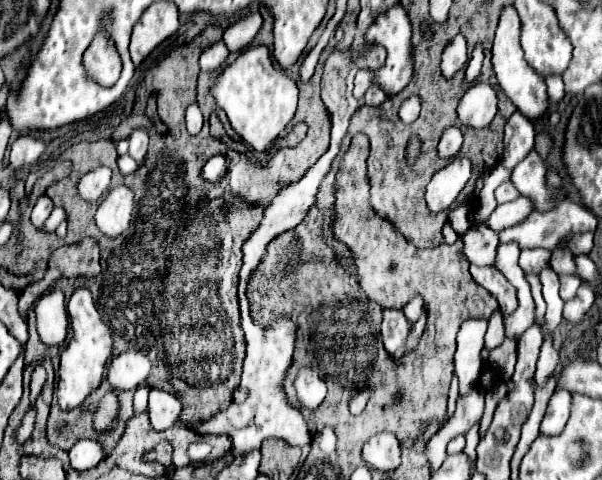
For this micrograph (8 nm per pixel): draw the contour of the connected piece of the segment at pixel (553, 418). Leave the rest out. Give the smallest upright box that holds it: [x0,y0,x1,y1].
[540,389,572,435]

